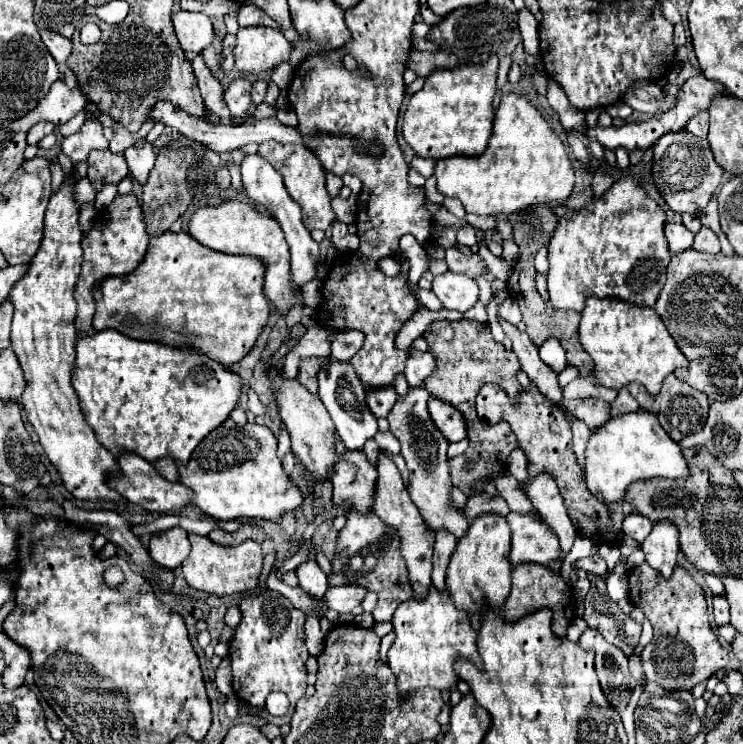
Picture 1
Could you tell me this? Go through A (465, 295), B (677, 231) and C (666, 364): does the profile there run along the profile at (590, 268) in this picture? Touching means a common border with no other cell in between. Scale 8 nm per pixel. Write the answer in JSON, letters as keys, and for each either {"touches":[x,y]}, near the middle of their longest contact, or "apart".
{"A":"apart","B":{"touches":[666,238]},"C":{"touches":[616,298]}}

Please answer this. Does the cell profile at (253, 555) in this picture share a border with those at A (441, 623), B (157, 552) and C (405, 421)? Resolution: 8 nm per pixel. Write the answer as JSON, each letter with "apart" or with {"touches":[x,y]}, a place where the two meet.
{"A":"apart","B":{"touches":[189,550]},"C":"apart"}

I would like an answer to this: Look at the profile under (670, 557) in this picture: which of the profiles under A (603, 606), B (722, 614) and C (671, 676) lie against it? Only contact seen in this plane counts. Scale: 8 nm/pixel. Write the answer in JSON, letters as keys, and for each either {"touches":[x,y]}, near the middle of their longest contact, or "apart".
{"A":"apart","B":"apart","C":{"touches":[658,573]}}

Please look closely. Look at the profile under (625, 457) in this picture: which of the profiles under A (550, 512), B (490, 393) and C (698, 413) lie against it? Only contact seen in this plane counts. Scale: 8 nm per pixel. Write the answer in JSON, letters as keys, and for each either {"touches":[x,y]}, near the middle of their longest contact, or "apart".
{"A":"apart","B":{"touches":[597,496]},"C":{"touches":[659,423]}}

